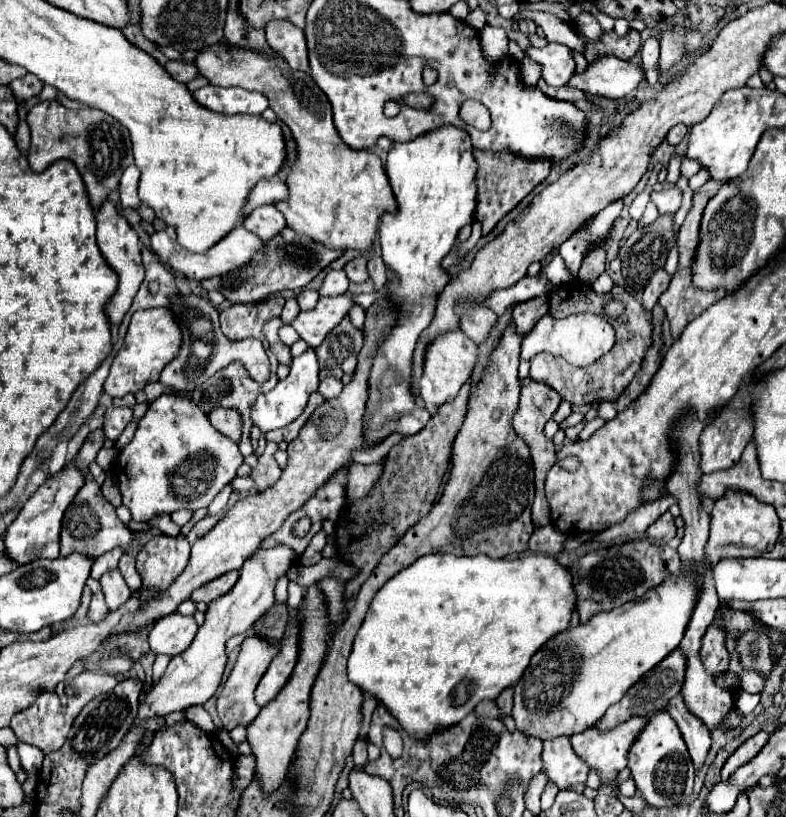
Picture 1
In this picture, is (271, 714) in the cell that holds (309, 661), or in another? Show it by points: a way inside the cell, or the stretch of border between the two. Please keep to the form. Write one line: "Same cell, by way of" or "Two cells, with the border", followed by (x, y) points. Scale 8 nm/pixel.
Same cell, by way of (293, 690)

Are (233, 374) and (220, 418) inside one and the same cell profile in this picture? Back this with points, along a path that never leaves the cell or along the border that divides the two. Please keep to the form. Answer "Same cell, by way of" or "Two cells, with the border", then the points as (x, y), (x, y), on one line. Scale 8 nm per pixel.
Two cells, with the border (207, 414), (210, 414), (214, 409), (217, 408), (235, 409), (241, 415), (242, 420), (241, 437), (240, 441), (237, 442)

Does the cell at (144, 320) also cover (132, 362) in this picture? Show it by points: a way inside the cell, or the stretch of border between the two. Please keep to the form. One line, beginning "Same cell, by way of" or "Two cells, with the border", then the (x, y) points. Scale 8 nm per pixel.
Same cell, by way of (141, 357)

